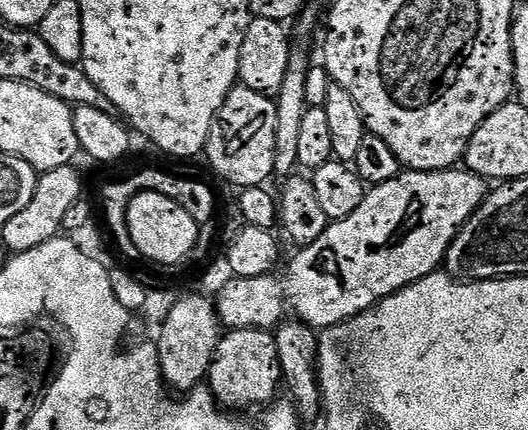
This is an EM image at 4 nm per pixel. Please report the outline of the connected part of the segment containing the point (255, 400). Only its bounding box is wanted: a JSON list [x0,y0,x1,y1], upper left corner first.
[209,330,280,412]

